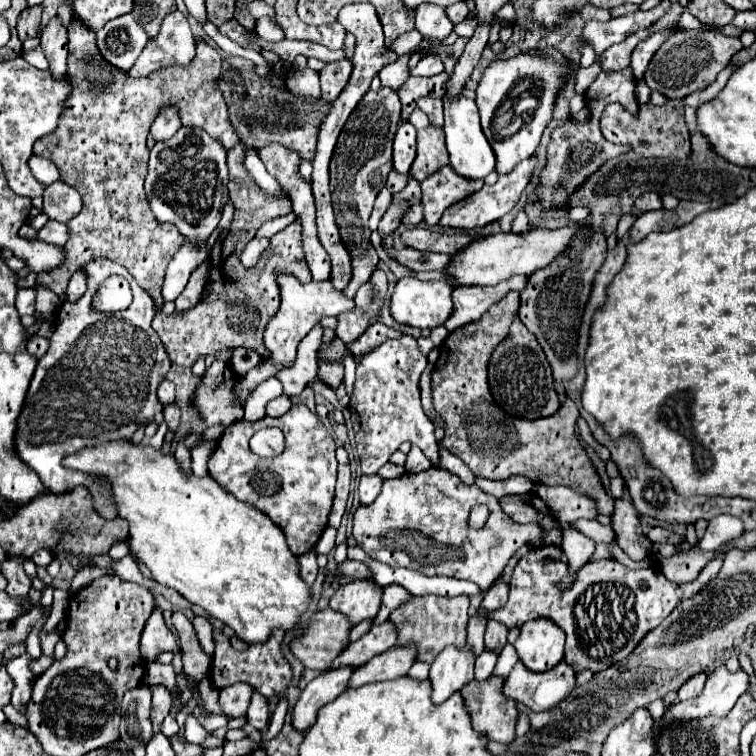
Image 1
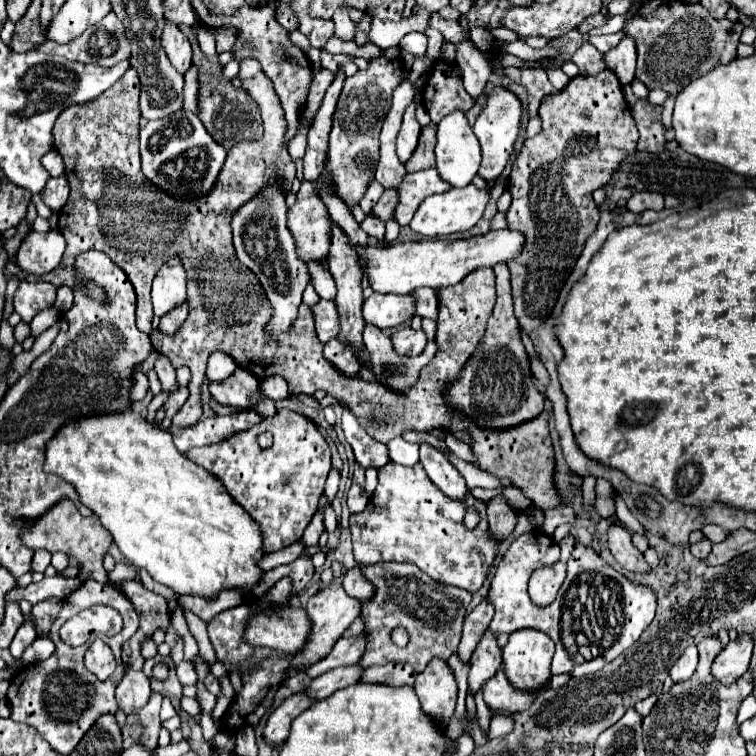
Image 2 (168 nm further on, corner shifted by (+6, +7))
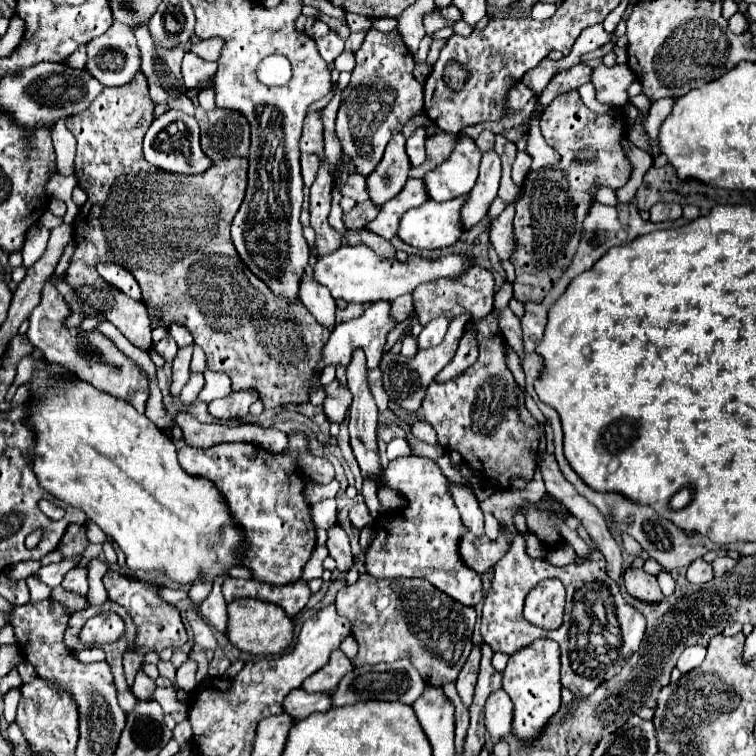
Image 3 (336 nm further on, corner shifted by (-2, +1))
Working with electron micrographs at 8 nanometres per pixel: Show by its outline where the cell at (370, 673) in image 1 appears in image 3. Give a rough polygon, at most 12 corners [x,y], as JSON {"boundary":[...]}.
{"boundary":[[296,688],[284,710],[296,720],[332,708],[330,692]]}

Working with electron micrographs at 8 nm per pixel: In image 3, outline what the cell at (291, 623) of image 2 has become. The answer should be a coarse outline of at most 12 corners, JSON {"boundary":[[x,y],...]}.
{"boundary":[[228,604],[228,636],[242,652],[280,654],[294,622],[276,604]]}

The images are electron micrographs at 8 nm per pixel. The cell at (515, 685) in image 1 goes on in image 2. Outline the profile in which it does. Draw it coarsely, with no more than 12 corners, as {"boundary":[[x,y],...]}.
{"boundary":[[502,670],[484,684],[490,712],[526,710],[536,694],[512,688]]}

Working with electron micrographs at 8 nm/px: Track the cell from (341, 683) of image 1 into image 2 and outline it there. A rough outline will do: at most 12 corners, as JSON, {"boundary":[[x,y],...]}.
{"boundary":[[300,692],[286,698],[266,720],[262,738],[280,746],[292,720],[312,700]]}

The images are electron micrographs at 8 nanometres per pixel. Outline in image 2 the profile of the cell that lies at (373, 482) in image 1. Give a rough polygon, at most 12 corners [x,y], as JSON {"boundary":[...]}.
{"boundary":[[360,486],[348,490],[350,514],[362,512],[368,504],[368,496]]}

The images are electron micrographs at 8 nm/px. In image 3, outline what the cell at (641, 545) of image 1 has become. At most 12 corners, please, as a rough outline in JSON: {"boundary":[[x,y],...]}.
{"boundary":[[626,568],[626,590],[648,602],[664,598],[656,576]]}

